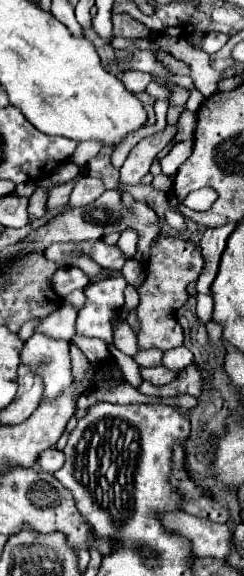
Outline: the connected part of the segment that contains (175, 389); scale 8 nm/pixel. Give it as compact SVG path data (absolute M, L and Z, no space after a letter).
M188 366L186 370L182 370L170 384L164 386L154 386L150 382L142 382L138 386L140 394L146 396L158 396L158 398L170 398L170 396L178 396L178 394L190 394L190 396L200 396L202 390L202 376L196 370L196 366Z

